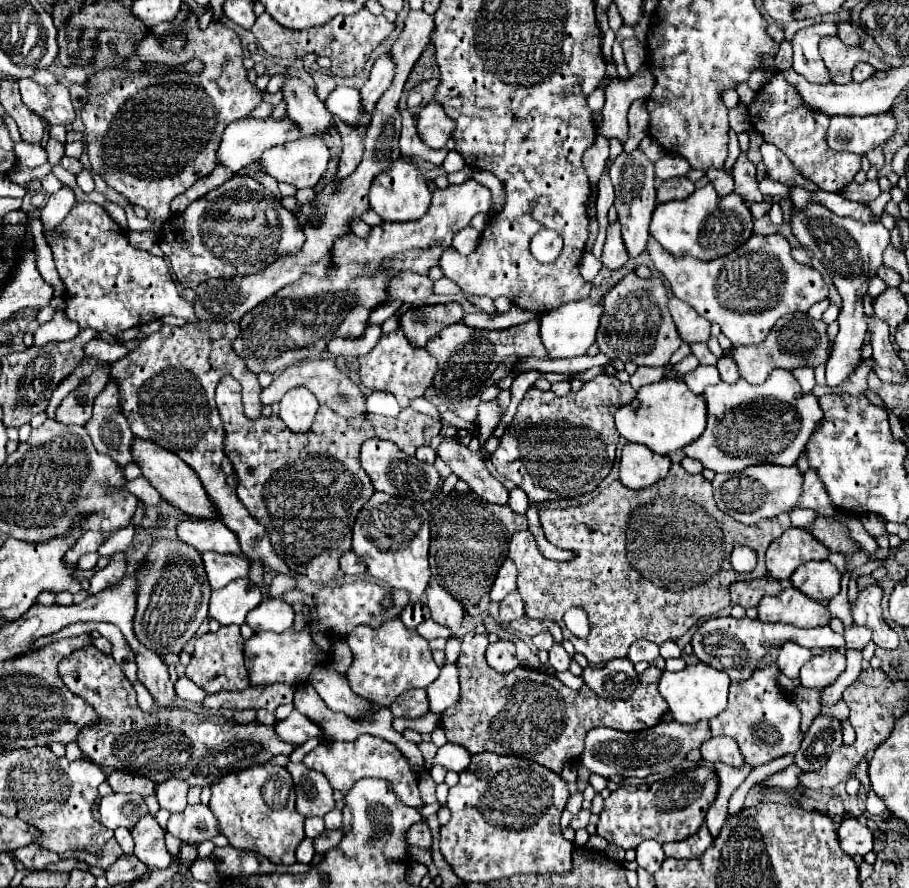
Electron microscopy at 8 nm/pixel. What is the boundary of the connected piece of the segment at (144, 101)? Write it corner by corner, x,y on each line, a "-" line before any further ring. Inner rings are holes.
189,14
183,22
185,46
177,52
163,46
159,34
149,34
141,44
137,44
135,54
129,58
127,74
125,70
103,70
89,80
87,104
81,112
87,138
87,154
91,170
99,174
107,186
121,192
131,204
143,206
151,220
163,224
169,220
171,200
193,186
199,178
211,174
217,166
215,152
221,142
223,130
237,118
247,118
247,114
263,100
263,92
247,80
247,70
243,66
243,48
235,30
227,28
223,22
211,22
205,30
199,28
199,18
-
199,58
205,68
201,74
163,74
145,76
143,64
163,62
169,66
185,64
187,60

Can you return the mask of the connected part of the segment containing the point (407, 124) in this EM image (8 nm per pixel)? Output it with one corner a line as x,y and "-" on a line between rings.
400,110
400,114
403,117
403,130
400,132
399,147
403,156
419,156
423,160
429,160
437,166
443,164
445,156
447,156
447,148
441,148
441,150
433,150
429,146
425,146
425,142
421,142
417,130
415,130
415,124
413,124
413,114
409,110

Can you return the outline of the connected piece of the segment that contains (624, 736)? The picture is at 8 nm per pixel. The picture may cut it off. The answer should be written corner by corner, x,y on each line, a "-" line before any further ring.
659,722
653,728
641,732
617,732
613,728
593,728
585,738
585,750
579,762
593,774
601,774
605,778
619,774
623,778
645,778
655,772
665,772
669,768
679,766
687,752
693,748
701,748
703,742
711,738
709,724
677,724
677,722

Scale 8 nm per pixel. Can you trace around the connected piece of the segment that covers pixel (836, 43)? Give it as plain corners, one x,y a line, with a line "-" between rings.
825,36
819,42
819,54
835,84
847,84
857,62
872,64
876,71
889,70
888,64
865,52
861,46
845,46
837,36

